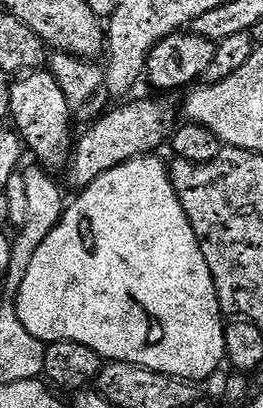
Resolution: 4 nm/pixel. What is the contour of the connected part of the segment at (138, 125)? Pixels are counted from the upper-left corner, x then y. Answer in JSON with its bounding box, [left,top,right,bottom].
[67,99,177,190]

